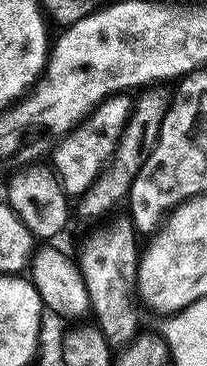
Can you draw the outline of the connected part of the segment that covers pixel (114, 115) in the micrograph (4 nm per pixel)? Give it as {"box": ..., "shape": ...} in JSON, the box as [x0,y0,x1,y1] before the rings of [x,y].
{"box":[53,94,132,197],"shape":[[[127,94],[111,96],[103,100],[74,130],[54,145],[56,148],[53,167],[68,197],[82,197],[83,193],[89,190],[92,182],[98,178],[99,173],[107,167],[131,117],[132,103],[132,97]]]}

